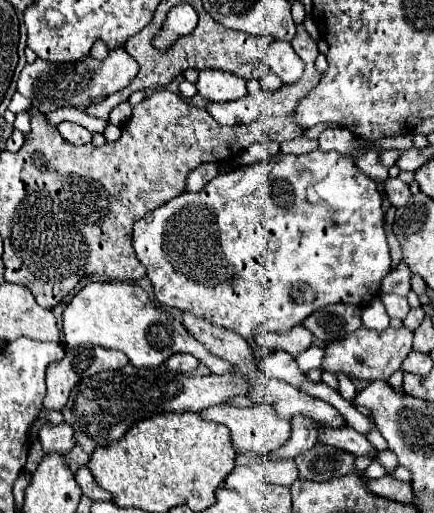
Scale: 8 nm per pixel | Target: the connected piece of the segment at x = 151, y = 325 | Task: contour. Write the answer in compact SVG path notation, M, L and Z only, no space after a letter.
M129 282L85 284L63 310L63 334L67 346L93 344L109 350L121 350L129 358L129 362L139 368L155 368L163 364L171 354L189 352L197 356L211 370L211 374L229 372L229 364L215 360L213 354L205 352L205 348L197 344L197 340L193 340L193 336L177 318L173 322L163 306L157 308L141 286Z

